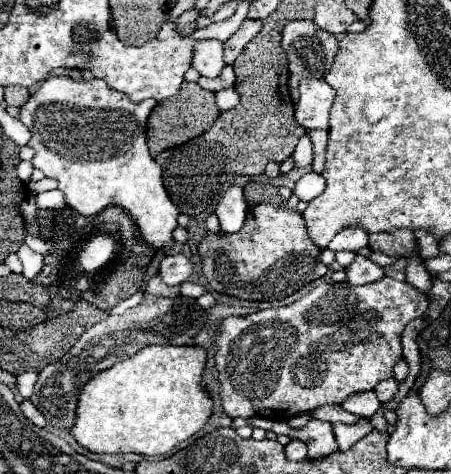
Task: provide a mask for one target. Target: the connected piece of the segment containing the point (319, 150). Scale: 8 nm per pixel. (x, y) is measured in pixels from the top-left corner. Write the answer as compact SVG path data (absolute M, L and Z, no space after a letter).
M308 129L306 135L312 139L312 149L314 149L314 161L312 161L312 171L320 173L324 167L324 147L328 141L328 133L320 133L314 129Z

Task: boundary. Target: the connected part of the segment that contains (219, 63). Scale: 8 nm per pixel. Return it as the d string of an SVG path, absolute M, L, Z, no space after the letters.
M198 41L192 55L192 67L202 77L218 77L224 69L224 55L222 55L222 43L220 41Z

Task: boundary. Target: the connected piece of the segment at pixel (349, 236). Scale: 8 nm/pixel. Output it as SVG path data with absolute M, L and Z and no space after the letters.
M344 227L328 245L332 251L356 251L368 247L368 233L362 227Z

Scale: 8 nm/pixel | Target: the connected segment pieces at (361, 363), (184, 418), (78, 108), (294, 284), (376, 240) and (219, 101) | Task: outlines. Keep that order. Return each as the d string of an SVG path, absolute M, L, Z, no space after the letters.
M382 277L374 283L366 283L360 287L348 285L348 283L324 283L318 285L316 289L312 289L308 295L304 295L302 299L298 299L292 305L286 307L276 307L276 309L264 309L264 311L256 311L252 315L246 317L226 317L220 321L218 329L220 333L214 337L214 345L216 345L216 379L220 385L220 401L222 407L226 411L228 417L254 417L254 415L262 415L268 419L286 419L296 417L300 413L308 413L312 409L316 409L318 405L324 403L336 403L340 405L348 395L360 393L360 391L374 391L376 385L384 379L394 377L394 365L402 359L402 343L400 343L400 333L402 329L416 317L422 317L424 311L428 307L428 297L418 291L416 287L412 287L406 281L396 281L390 277Z
M148 345L130 359L94 375L78 395L76 421L70 435L92 453L140 453L166 455L182 441L198 433L212 415L210 393L200 385L206 365L206 349L194 345Z
M50 77L40 89L20 107L20 121L32 131L30 147L36 149L32 159L34 167L46 177L60 183L60 191L66 195L68 205L80 215L96 215L102 209L116 205L128 211L138 225L144 241L154 249L172 249L172 231L178 227L178 207L170 201L162 185L162 169L150 157L146 147L146 121L150 117L154 99L132 103L128 97L112 91L104 81L74 81L70 77Z
M262 203L252 207L244 227L238 233L232 235L224 233L222 237L206 233L206 237L198 247L198 253L202 257L202 271L214 291L248 301L278 301L282 297L296 293L298 289L312 283L314 279L324 277L328 271L328 267L320 261L320 249L308 239L304 217L298 211L288 209L284 205L274 207Z
M410 229L369 235L369 247L372 251L382 251L398 257L408 257L412 251L412 243L414 243L414 233Z
M228 87L228 89L224 89L224 91L218 91L218 93L216 93L216 107L218 107L220 111L232 109L238 101L240 101L240 97L236 97L234 87Z

